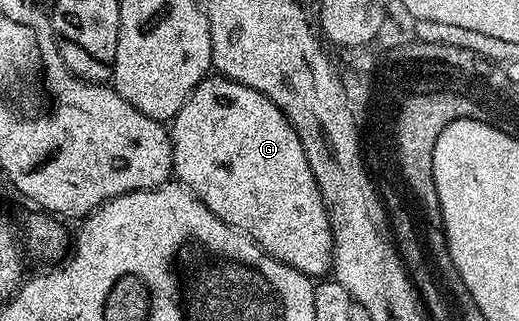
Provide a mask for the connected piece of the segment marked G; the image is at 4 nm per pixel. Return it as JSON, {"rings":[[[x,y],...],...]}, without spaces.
{"rings":[[[207,77],[171,119],[171,137],[176,181],[207,204],[219,220],[249,235],[275,260],[314,280],[330,273],[333,265],[333,229],[329,223],[329,210],[311,172],[311,164],[296,127],[289,123],[288,116],[270,98],[233,78]]]}

